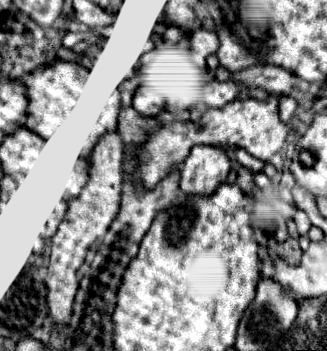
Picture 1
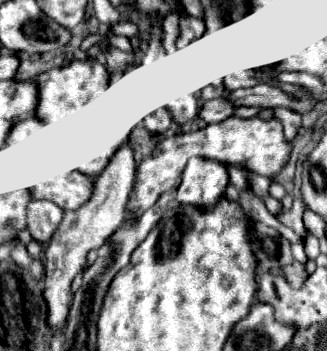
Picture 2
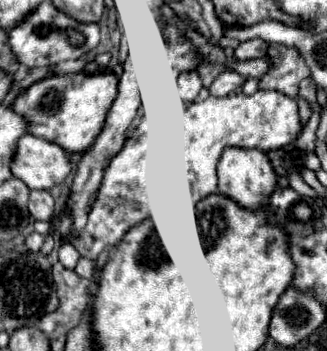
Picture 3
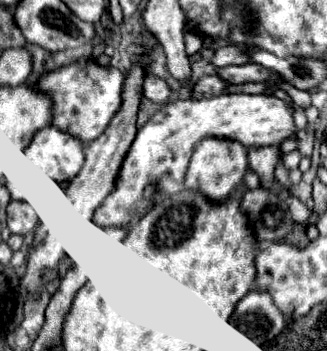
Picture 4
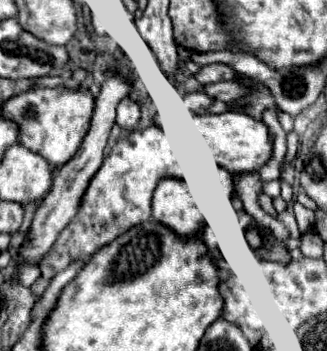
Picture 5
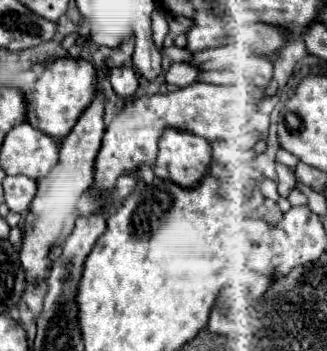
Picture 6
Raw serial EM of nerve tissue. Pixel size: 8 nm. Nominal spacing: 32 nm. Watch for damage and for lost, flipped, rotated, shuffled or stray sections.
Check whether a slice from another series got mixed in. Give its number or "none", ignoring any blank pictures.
none

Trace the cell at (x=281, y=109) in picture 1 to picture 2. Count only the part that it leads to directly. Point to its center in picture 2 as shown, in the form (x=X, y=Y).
(x=292, y=121)

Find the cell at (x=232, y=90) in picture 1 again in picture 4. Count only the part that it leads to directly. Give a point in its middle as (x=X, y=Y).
(x=210, y=84)

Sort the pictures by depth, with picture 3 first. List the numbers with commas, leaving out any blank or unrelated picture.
3, 5, 4, 6, 2, 1

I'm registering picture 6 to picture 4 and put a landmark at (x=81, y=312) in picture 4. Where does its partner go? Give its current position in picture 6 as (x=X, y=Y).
(x=90, y=273)

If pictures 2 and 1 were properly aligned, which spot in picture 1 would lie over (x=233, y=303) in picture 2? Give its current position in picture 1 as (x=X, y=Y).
(x=240, y=288)

